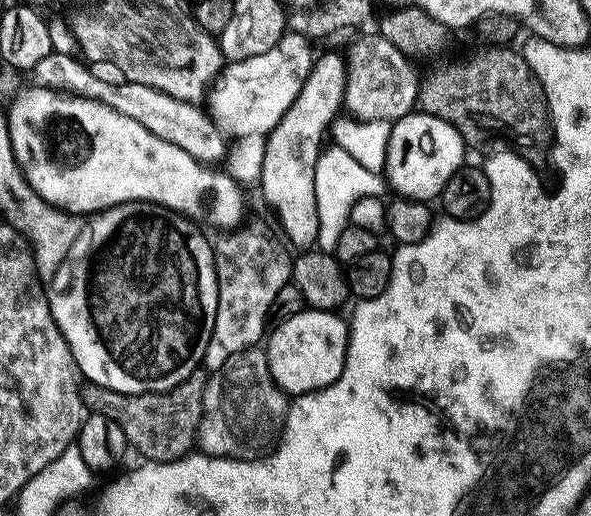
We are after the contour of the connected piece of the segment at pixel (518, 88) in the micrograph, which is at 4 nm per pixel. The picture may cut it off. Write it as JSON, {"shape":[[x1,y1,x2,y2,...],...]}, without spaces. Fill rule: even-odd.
{"shape":[[510,47,478,50,482,51,471,59,438,67,421,80,418,88,421,110,451,123,467,145,503,139,506,142,503,144,517,149,527,163,537,164,537,159,552,151,552,120,542,80,517,50]]}

